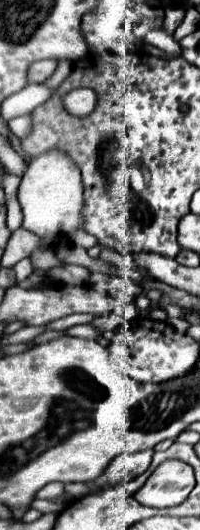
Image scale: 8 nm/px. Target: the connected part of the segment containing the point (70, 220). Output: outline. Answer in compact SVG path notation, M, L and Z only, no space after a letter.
M45 151L29 163L29 169L25 171L19 185L19 203L23 214L22 227L45 241L45 247L39 247L31 255L35 269L49 271L51 267L61 265L55 255L57 249L49 247L49 239L59 239L61 233L69 235L79 227L83 207L83 185L79 167L75 167L75 163L71 163L69 155L63 155L63 151Z

